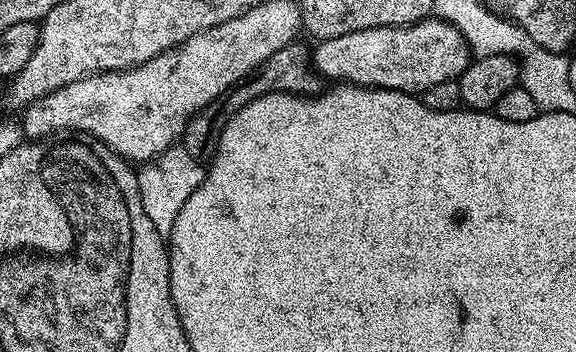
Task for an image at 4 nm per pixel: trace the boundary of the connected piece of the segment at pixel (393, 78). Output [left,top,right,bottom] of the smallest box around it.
[312,17,472,93]

